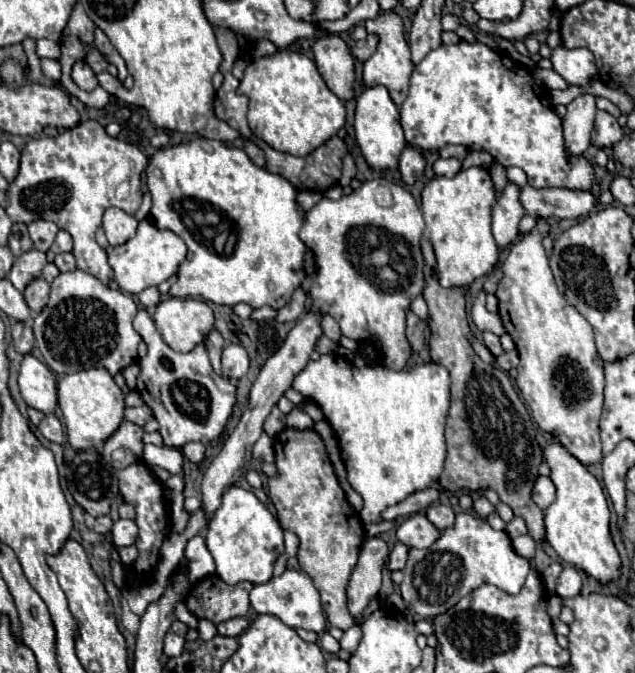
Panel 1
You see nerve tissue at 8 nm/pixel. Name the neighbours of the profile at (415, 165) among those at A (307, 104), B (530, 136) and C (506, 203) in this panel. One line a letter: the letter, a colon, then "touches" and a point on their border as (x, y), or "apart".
A: apart
B: touches (415, 147)
C: apart

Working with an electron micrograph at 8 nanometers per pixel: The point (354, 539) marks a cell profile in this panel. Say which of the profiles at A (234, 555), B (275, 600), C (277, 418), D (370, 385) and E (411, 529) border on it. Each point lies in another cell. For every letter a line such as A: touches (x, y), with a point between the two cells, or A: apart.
A: touches (280, 523)
B: touches (318, 594)
C: touches (279, 432)
D: touches (361, 518)
E: apart

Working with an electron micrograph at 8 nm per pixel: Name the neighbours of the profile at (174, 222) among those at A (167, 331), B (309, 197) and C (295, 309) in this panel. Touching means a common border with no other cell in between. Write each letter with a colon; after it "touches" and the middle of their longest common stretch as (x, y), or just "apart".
A: touches (188, 297)
B: touches (298, 202)
C: touches (291, 296)

